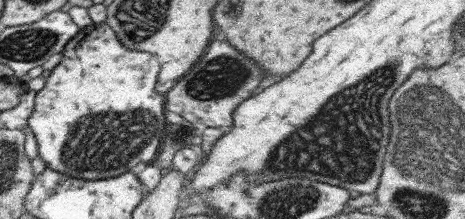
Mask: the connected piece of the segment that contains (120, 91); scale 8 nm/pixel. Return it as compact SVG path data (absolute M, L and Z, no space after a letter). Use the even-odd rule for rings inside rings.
M106 22L78 29L60 53L61 59L45 78L43 87L34 92L32 112L26 123L36 139L36 151L44 165L51 171L61 171L61 175L83 181L111 179L129 172L137 163L152 165L161 139L169 129L164 119L164 96L157 95L153 89L159 71L153 54L123 47Z

